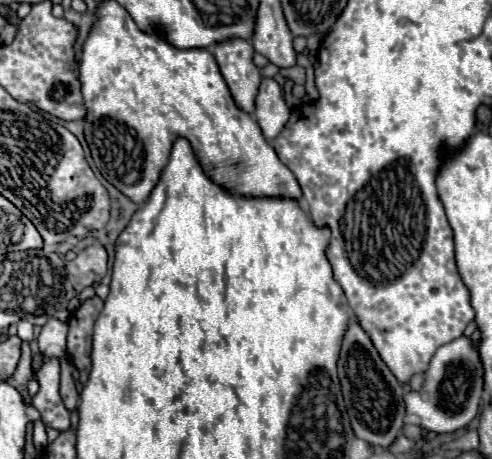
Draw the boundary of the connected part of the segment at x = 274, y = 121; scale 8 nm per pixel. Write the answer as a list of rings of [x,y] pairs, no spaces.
[[[261,78],[255,100],[255,120],[259,122],[267,140],[273,140],[289,120],[289,108],[281,96],[279,84],[273,78]]]

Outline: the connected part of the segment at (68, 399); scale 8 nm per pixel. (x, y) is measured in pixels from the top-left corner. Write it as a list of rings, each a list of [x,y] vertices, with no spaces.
[[[61,358],[61,398],[67,410],[77,410],[77,402],[79,402],[79,394],[75,390],[75,382],[71,378],[73,372],[73,364],[69,358]]]

